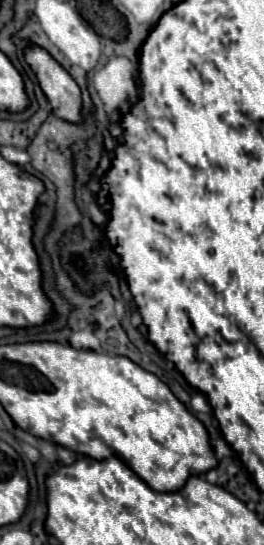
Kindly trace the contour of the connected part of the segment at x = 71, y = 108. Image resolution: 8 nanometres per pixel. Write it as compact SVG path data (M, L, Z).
M29 44L23 50L25 62L35 72L41 90L45 92L53 114L57 118L79 122L81 120L81 90L67 70L41 46Z

